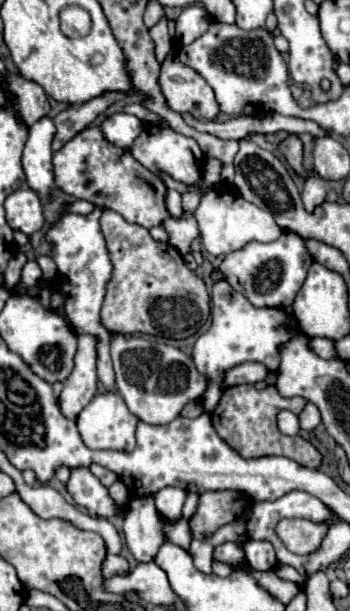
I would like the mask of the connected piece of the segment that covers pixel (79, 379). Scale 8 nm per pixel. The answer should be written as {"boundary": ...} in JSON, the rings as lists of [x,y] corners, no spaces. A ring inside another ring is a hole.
{"boundary":[[[74,330],[78,348],[74,356],[74,370],[66,378],[64,390],[60,394],[60,410],[66,418],[76,420],[82,408],[94,398],[94,390],[98,384],[96,378],[96,336],[80,334]]]}

